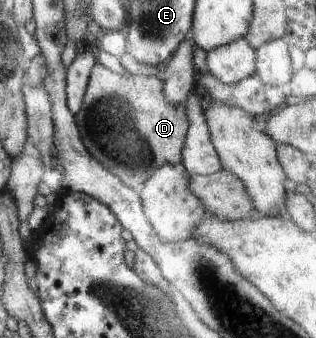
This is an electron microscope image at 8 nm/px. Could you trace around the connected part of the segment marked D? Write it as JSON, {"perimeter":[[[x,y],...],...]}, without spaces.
{"perimeter":[[[99,62],[93,70],[84,106],[77,115],[77,121],[88,150],[126,186],[138,191],[162,165],[182,164],[189,118],[185,104],[174,104],[168,97],[164,98],[164,79],[161,76],[132,75],[136,74],[114,72]]]}

